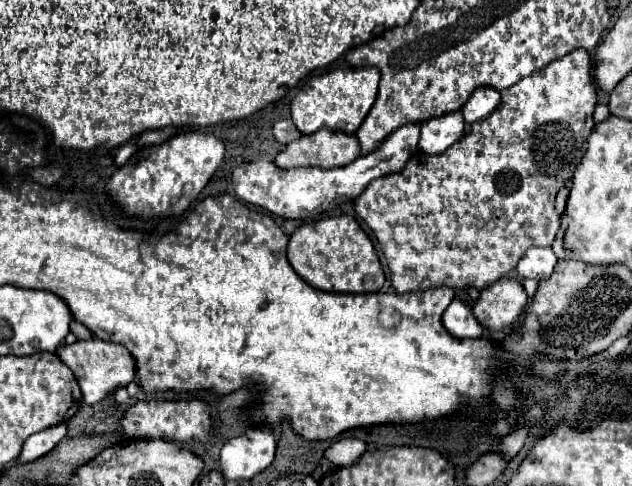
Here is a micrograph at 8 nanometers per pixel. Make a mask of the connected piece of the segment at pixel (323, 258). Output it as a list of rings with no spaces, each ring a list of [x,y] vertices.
[[[348,214],[330,216],[298,226],[290,236],[288,262],[302,280],[326,292],[366,294],[378,292],[384,284],[384,272],[370,238],[360,228],[356,218]]]

